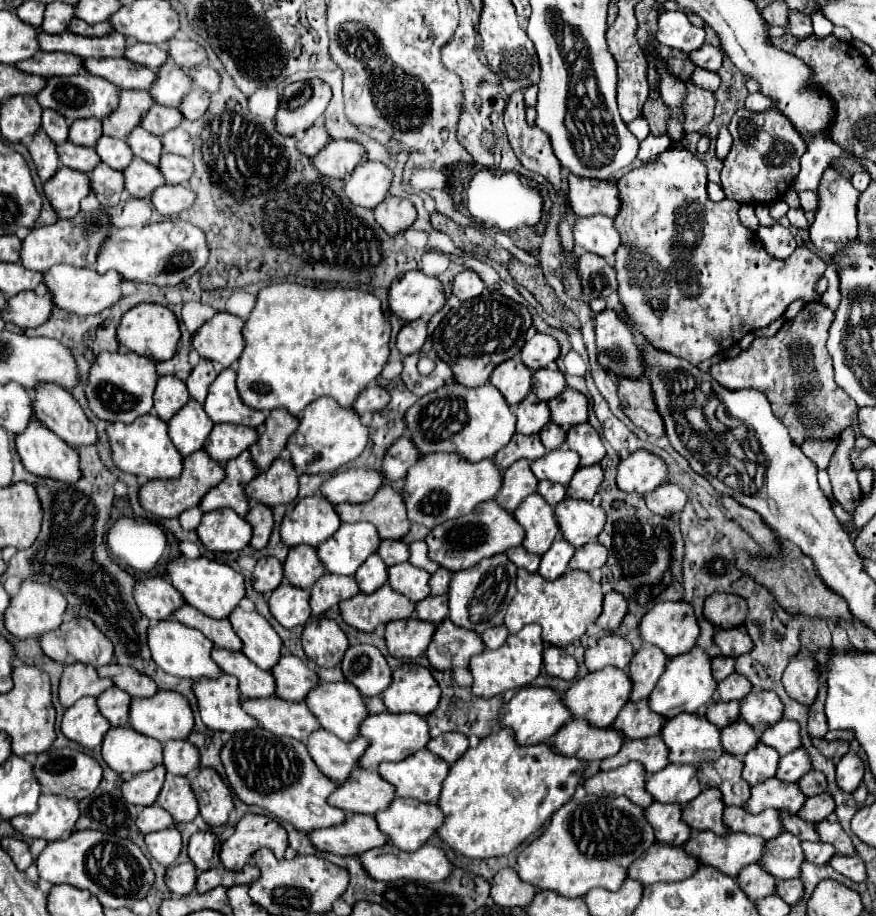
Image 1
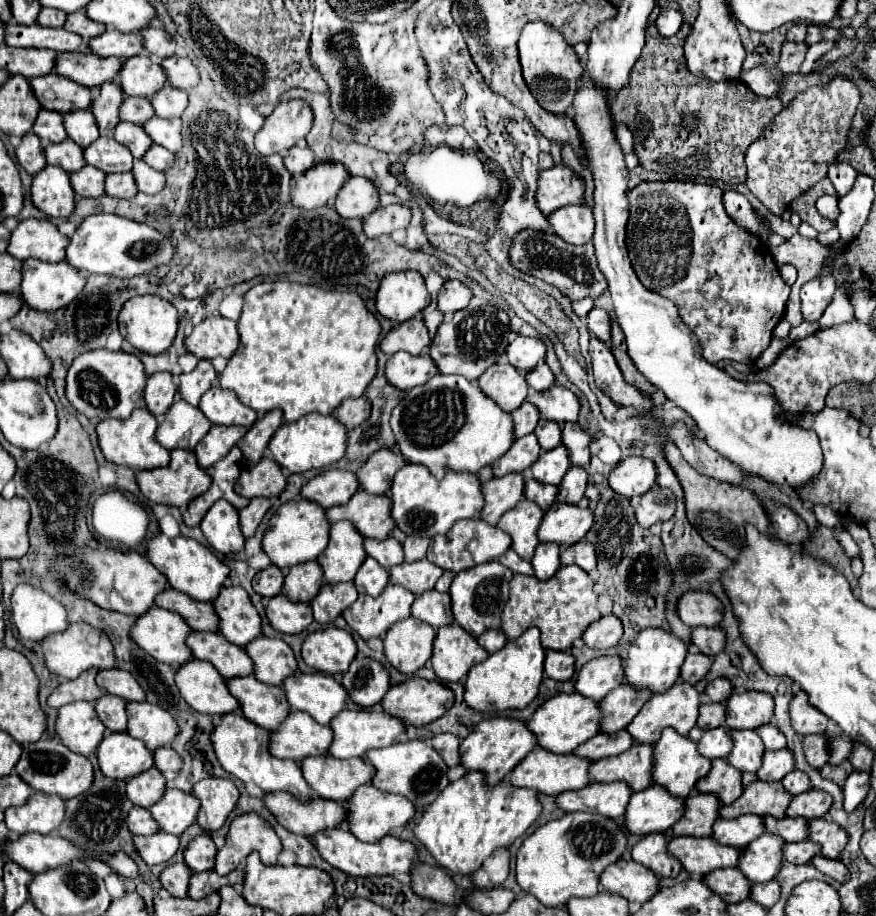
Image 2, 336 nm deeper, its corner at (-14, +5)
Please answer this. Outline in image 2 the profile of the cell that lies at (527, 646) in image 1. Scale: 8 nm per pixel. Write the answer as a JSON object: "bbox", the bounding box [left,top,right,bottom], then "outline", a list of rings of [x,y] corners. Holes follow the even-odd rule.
{"bbox":[464,626,546,712],"outline":[[[534,626],[528,628],[520,638],[508,640],[508,644],[502,650],[490,654],[484,662],[476,664],[468,672],[468,680],[464,686],[466,704],[478,712],[524,708],[538,694],[538,686],[544,676],[544,656],[546,650],[540,644],[540,630]]]}

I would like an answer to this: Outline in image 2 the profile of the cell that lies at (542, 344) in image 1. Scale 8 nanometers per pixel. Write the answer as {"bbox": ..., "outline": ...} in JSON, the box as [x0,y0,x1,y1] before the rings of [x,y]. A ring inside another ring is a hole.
{"bbox":[508,336,546,372],"outline":[[[518,336],[514,344],[508,348],[508,360],[514,368],[530,372],[530,368],[536,368],[538,362],[546,360],[546,344],[540,338],[530,338],[530,336]]]}

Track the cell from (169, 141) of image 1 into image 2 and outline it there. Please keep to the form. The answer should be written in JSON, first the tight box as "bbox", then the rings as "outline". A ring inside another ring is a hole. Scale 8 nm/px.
{"bbox":[144,116,182,152],"outline":[[[154,116],[152,120],[144,124],[144,130],[152,136],[156,144],[168,148],[170,152],[178,152],[182,148],[182,120],[180,118],[164,120],[164,118]]]}

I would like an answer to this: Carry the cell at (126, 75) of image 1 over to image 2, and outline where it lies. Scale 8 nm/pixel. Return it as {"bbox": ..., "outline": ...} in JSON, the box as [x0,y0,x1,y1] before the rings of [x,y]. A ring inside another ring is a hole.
{"bbox":[56,52,124,88],"outline":[[[92,52],[84,54],[58,54],[56,72],[84,84],[88,88],[98,88],[104,82],[112,82],[118,78],[124,60],[120,58],[100,58]]]}

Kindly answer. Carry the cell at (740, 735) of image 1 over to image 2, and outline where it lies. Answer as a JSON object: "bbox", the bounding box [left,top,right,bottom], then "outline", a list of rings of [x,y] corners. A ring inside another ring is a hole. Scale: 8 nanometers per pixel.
{"bbox":[698,726,734,760],"outline":[[[720,726],[714,730],[706,730],[704,736],[698,742],[698,750],[706,754],[710,760],[714,758],[726,758],[734,748],[734,740],[730,736],[730,730]]]}

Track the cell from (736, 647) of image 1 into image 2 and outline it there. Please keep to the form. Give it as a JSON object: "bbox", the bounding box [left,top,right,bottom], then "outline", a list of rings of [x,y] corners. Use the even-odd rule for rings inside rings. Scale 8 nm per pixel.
{"bbox":[692,626,726,656],"outline":[[[698,626],[692,630],[692,642],[700,648],[700,652],[708,656],[716,656],[726,646],[726,632],[722,632],[722,628]]]}

